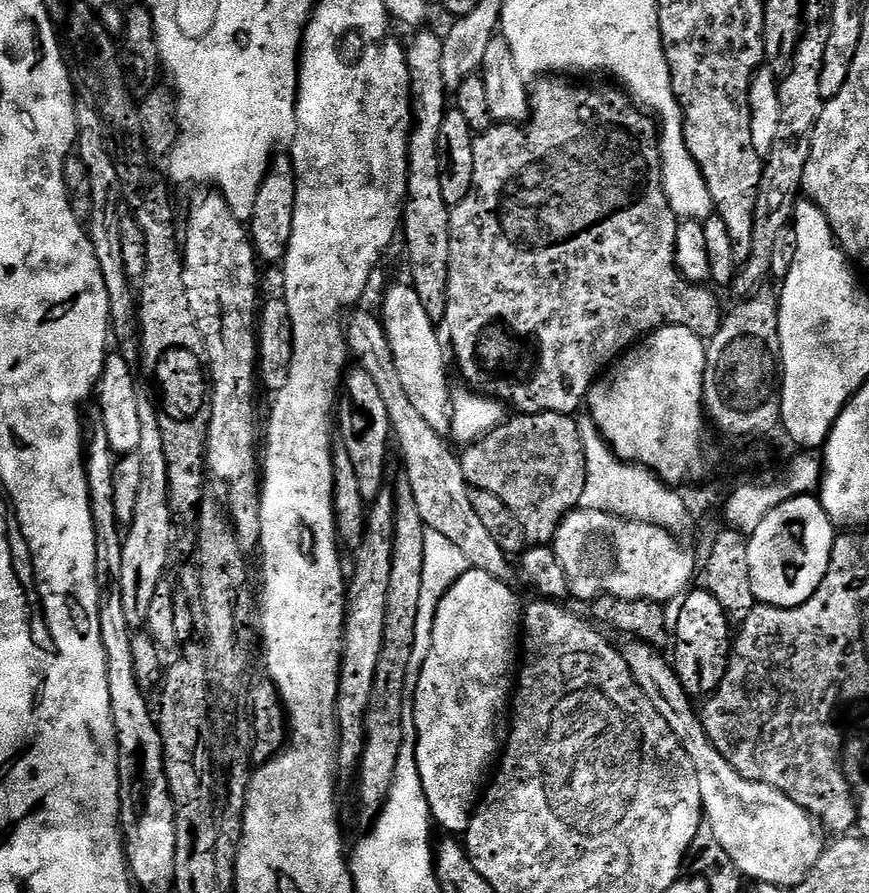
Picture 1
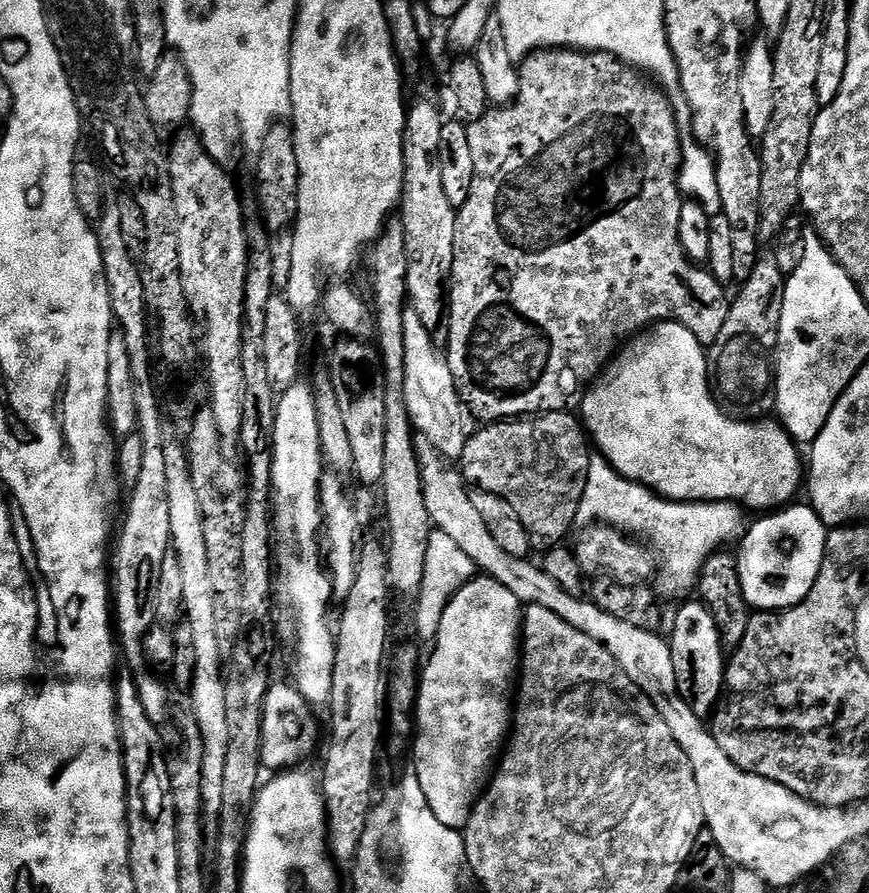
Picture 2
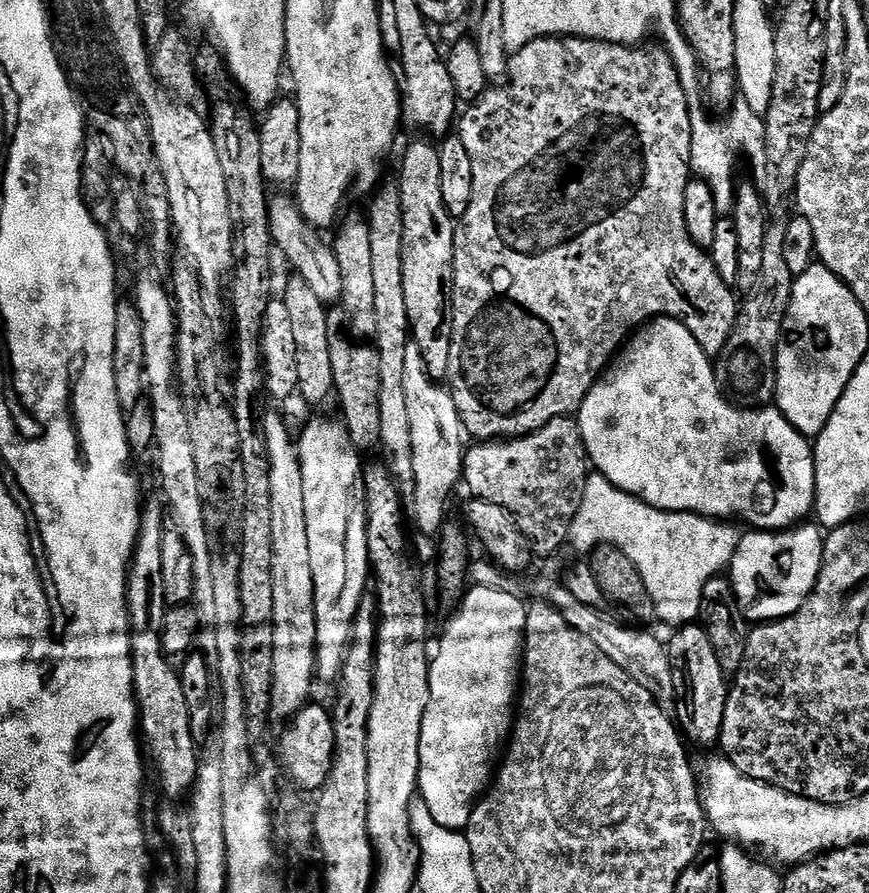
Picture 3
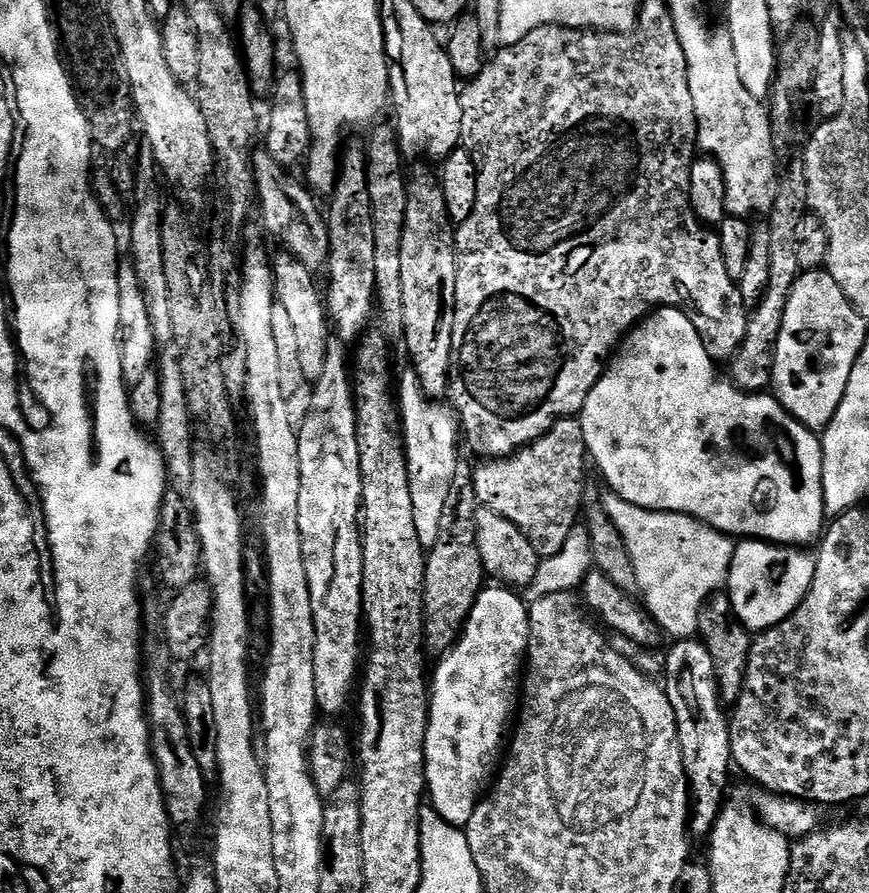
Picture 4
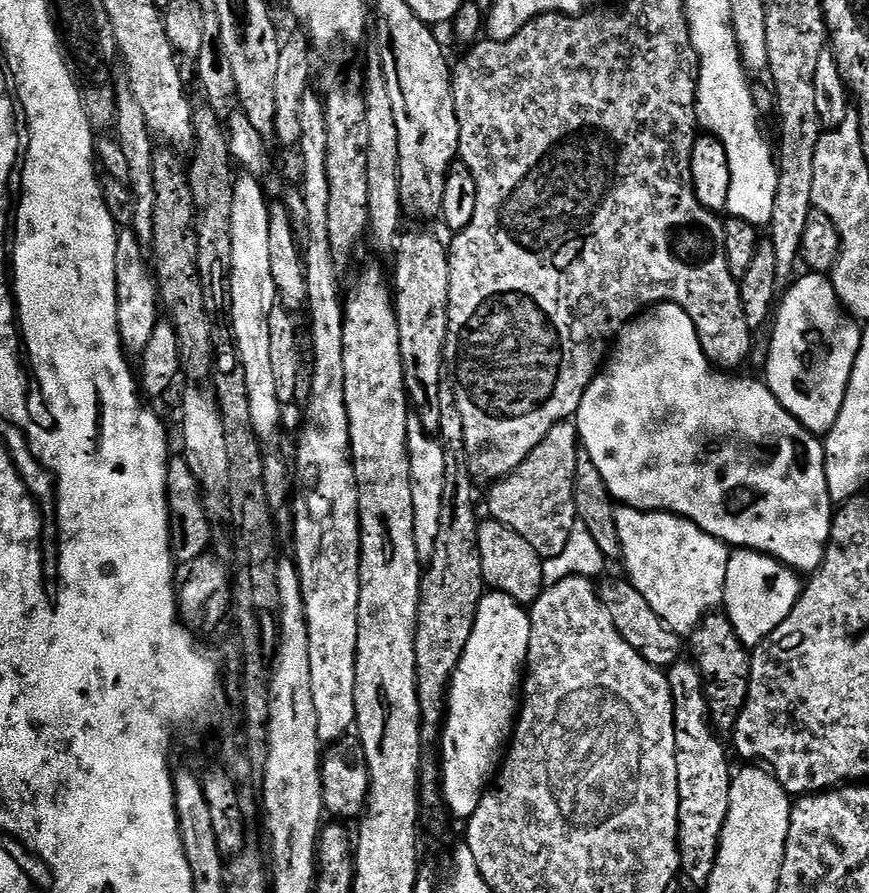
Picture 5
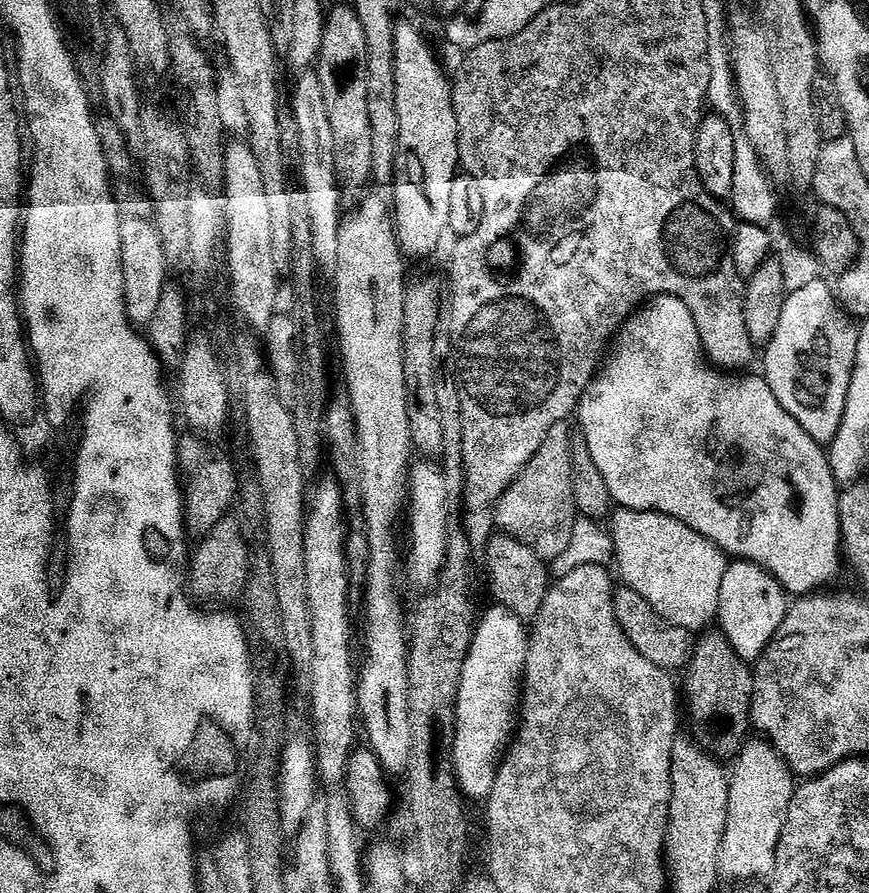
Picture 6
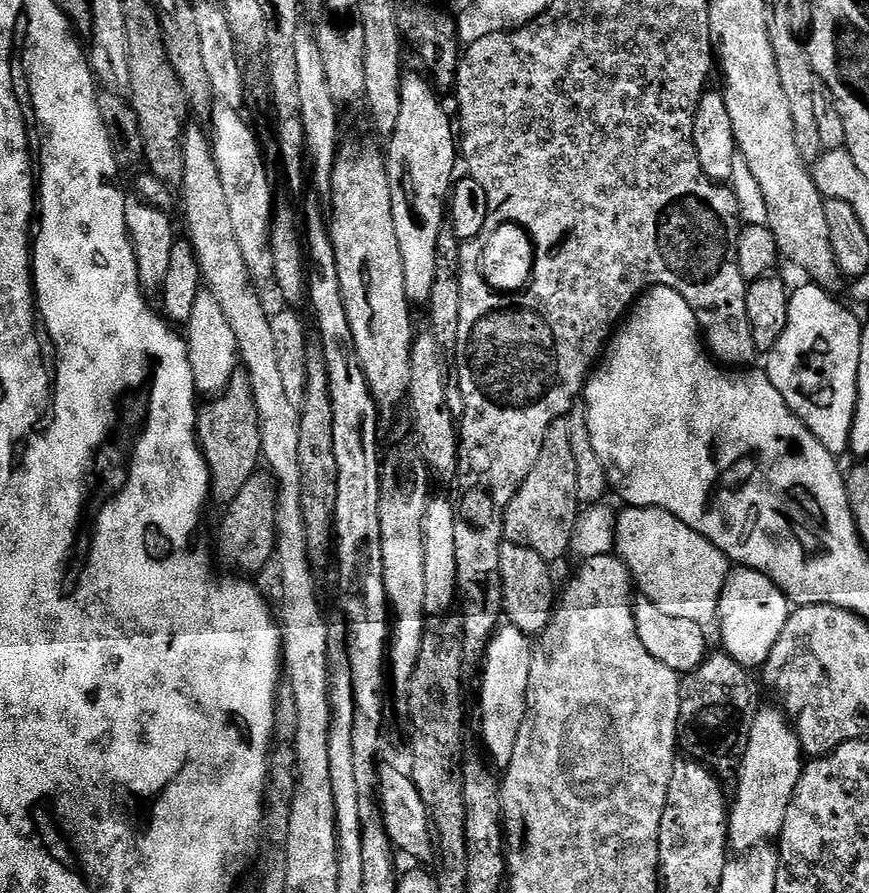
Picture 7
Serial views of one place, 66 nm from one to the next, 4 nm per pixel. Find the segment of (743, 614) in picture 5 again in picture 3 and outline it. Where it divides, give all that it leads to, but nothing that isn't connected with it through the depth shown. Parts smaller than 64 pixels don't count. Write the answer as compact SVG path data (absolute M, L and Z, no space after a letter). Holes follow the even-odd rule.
M812 525L793 526L787 530L752 530L741 535L740 545L730 565L732 589L740 601L740 609L749 622L771 622L794 614L816 590L816 579L824 565L824 536Z

